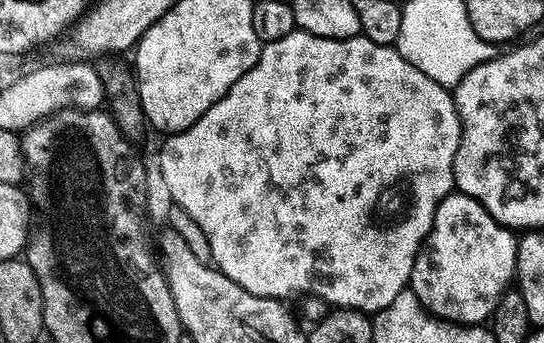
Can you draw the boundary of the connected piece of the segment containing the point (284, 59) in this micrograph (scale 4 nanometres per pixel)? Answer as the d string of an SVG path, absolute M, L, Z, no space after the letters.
M296 30L292 34L284 34L284 38L276 38L276 42L263 44L262 53L256 62L256 66L252 66L252 70L248 70L248 74L240 77L228 90L228 94L224 94L224 98L220 98L220 102L213 104L192 127L184 129L182 132L167 135L163 139L166 141L163 142L162 149L158 152L158 168L162 171L162 180L166 183L166 188L170 191L171 198L174 199L173 203L177 207L184 209L188 214L192 214L192 219L196 221L196 226L200 226L200 230L204 230L204 238L208 238L208 246L212 246L213 267L217 268L218 271L225 274L228 278L232 278L232 282L236 282L236 286L240 286L257 296L273 296L275 298L302 295L302 297L305 297L309 294L311 297L325 300L327 305L334 308L354 308L357 312L373 314L384 310L384 306L388 306L396 298L396 294L407 291L410 275L412 274L412 266L416 262L418 251L423 248L427 236L430 235L436 210L440 206L442 199L455 191L454 159L456 158L456 150L460 146L461 137L462 123L454 105L451 89L432 82L432 78L428 78L428 74L420 74L420 70L416 70L416 66L412 66L412 62L404 59L398 52L397 47L389 44L377 44L361 34L352 38L337 40L336 38L320 38L316 34L308 34L307 32Z

